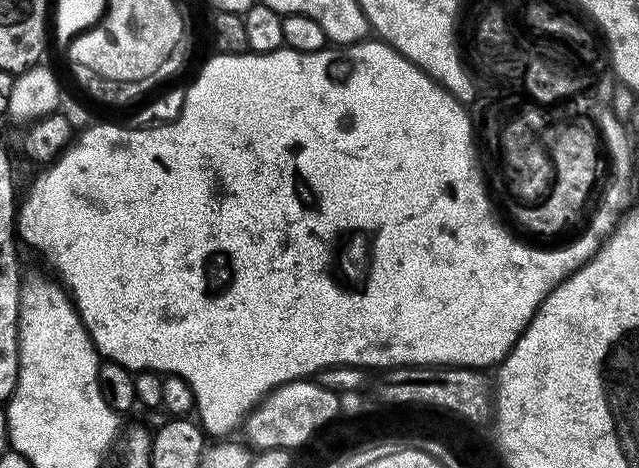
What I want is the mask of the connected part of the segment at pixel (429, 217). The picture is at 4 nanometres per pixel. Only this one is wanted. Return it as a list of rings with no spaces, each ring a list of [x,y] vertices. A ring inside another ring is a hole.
[[[367,38],[361,44],[348,44],[345,46],[327,46],[321,48],[315,54],[275,54],[273,52],[260,52],[262,60],[214,60],[206,72],[202,72],[202,80],[194,84],[194,92],[190,92],[190,104],[186,104],[186,116],[182,116],[182,124],[174,124],[173,130],[162,132],[126,132],[117,130],[95,130],[95,132],[80,132],[80,147],[76,154],[68,157],[68,162],[61,165],[51,163],[43,167],[42,173],[34,180],[26,201],[21,201],[16,212],[16,232],[30,248],[43,252],[54,263],[57,279],[64,283],[67,292],[70,293],[74,307],[78,309],[82,324],[88,330],[95,348],[105,359],[116,362],[120,366],[129,368],[131,372],[156,372],[166,376],[179,376],[191,386],[195,394],[196,416],[200,421],[207,437],[226,438],[231,435],[234,427],[241,425],[246,417],[253,412],[257,404],[261,404],[265,396],[270,395],[281,384],[287,384],[293,380],[304,380],[313,377],[324,368],[333,368],[336,362],[348,364],[357,362],[363,368],[370,366],[382,366],[381,368],[393,369],[403,365],[418,365],[424,362],[438,362],[439,364],[451,364],[454,368],[471,368],[486,370],[489,364],[501,365],[506,356],[513,350],[514,344],[521,338],[530,319],[538,312],[538,308],[546,301],[549,294],[566,277],[578,271],[594,253],[602,247],[604,241],[614,231],[623,211],[621,199],[611,198],[604,206],[604,217],[598,220],[588,220],[584,231],[587,236],[584,248],[580,248],[569,256],[553,256],[546,258],[544,252],[526,252],[519,250],[518,244],[510,241],[510,236],[502,232],[502,228],[494,228],[494,220],[486,220],[486,206],[480,204],[484,196],[478,196],[476,186],[476,172],[470,172],[470,136],[466,136],[466,120],[462,120],[462,112],[454,108],[454,98],[438,83],[431,79],[411,60],[401,56],[393,48],[386,52],[386,48],[378,48],[378,38]],[[94,248],[102,252],[102,284],[98,284],[98,272],[94,269],[94,263],[98,256]]]

